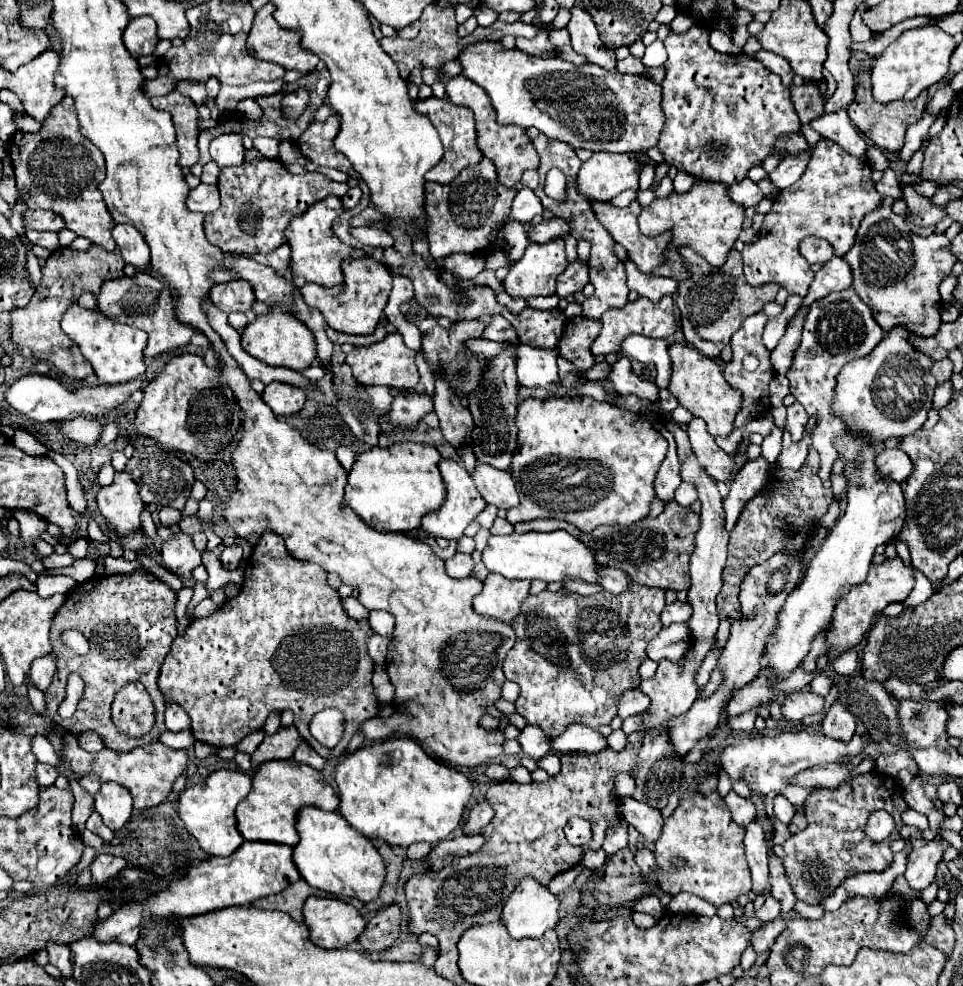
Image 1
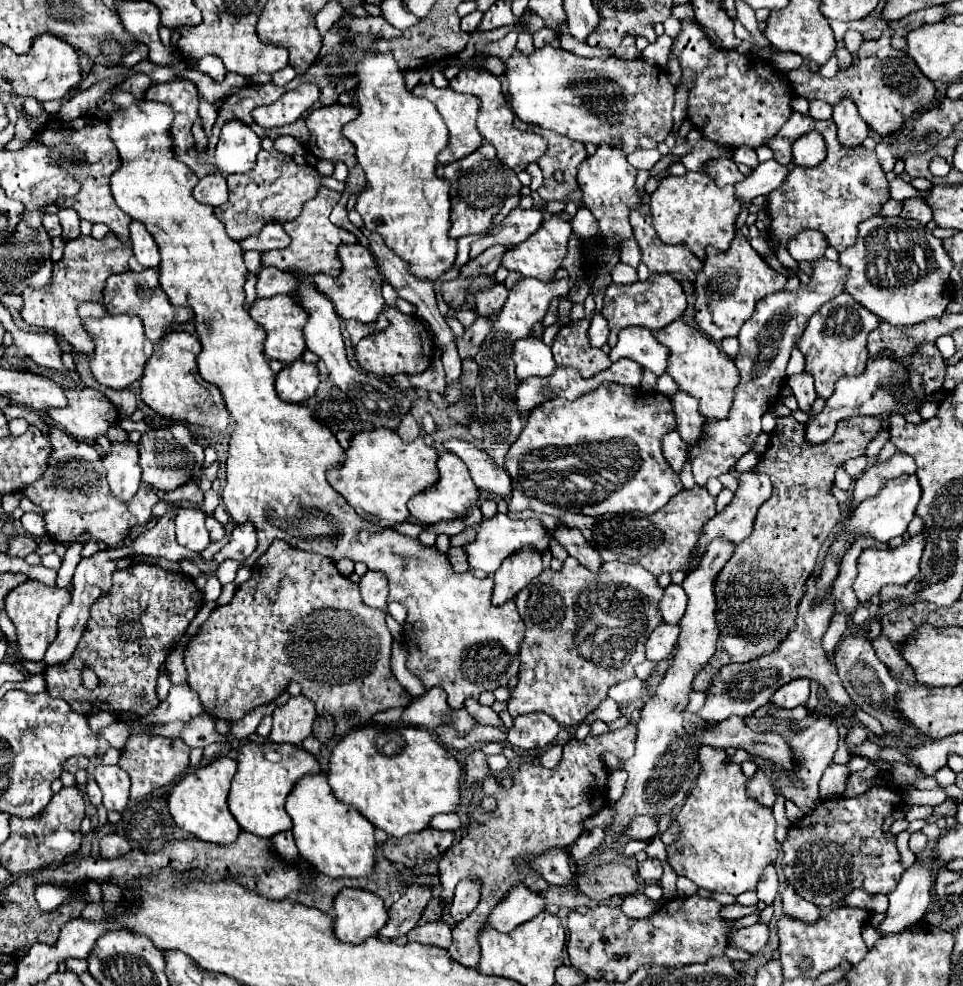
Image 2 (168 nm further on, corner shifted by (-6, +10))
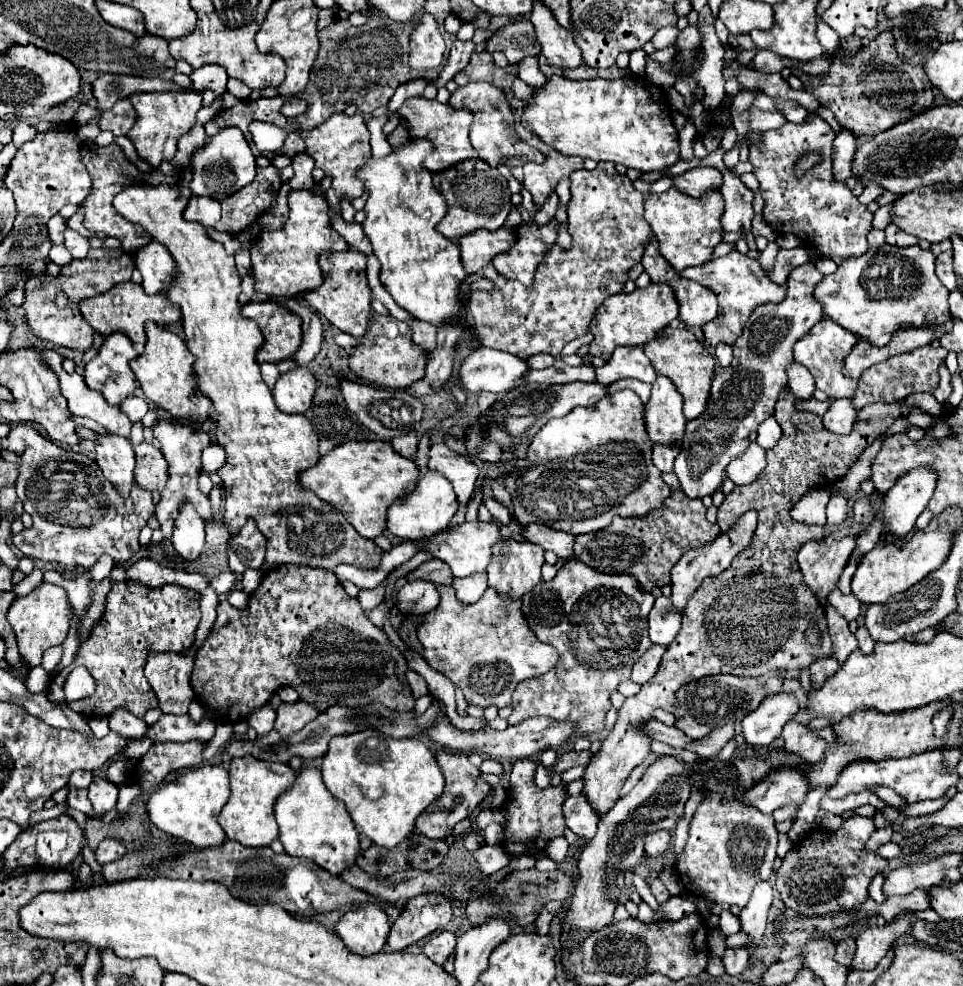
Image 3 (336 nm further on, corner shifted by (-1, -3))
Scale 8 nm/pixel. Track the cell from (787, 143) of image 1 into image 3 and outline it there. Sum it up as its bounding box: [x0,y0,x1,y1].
[749,115,873,265]

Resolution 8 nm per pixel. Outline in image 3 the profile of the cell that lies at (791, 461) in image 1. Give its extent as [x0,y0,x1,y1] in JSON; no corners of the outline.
[823,399,857,433]

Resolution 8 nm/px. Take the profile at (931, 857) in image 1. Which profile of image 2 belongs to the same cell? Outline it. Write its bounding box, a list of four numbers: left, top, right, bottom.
[878,864,932,936]

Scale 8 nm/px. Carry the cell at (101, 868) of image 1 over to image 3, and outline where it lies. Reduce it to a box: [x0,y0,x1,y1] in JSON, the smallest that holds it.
[95,839,125,865]

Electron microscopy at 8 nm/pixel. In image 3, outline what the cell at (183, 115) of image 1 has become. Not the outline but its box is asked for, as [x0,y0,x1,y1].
[129,91,201,167]

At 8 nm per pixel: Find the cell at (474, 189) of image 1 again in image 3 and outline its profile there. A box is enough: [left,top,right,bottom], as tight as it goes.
[433,159,513,239]

